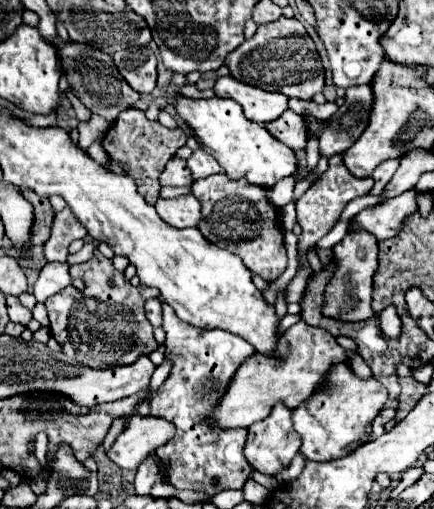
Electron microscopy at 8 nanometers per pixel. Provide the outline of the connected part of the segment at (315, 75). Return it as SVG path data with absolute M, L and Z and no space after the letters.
M281 16L277 22L263 24L257 28L257 32L251 40L245 40L239 48L235 48L235 52L227 54L223 64L229 68L229 74L243 84L249 84L249 86L255 86L261 90L269 90L269 92L281 92L289 98L295 96L301 100L311 100L313 94L323 90L325 72L321 66L317 66L313 70L295 72L295 66L293 66L293 64L297 64L295 60L303 60L305 56L317 58L313 40L307 34L299 36L295 28L299 28L299 20L285 18L285 16Z

